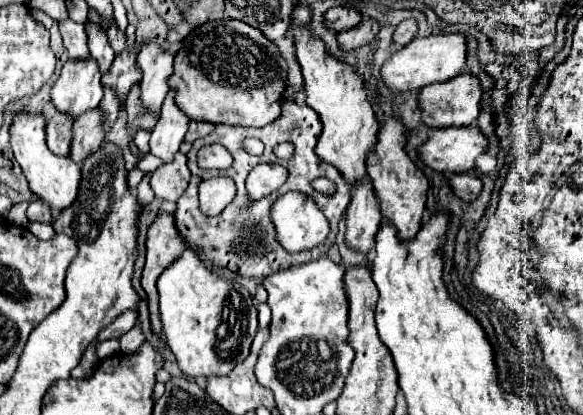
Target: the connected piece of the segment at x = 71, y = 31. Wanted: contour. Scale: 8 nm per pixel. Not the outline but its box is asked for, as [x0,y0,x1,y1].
[60,19,90,59]

